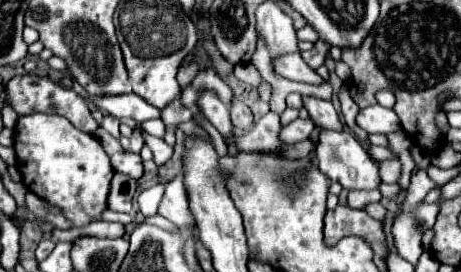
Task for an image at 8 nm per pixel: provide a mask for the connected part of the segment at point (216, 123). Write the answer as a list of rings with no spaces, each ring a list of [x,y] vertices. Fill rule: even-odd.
[[[203,91],[199,101],[197,101],[199,109],[203,111],[203,115],[207,117],[207,121],[221,133],[221,137],[225,139],[225,145],[227,145],[227,151],[229,153],[239,153],[239,149],[235,147],[235,141],[233,141],[233,125],[231,125],[231,119],[229,119],[229,109],[227,105],[211,91]]]

